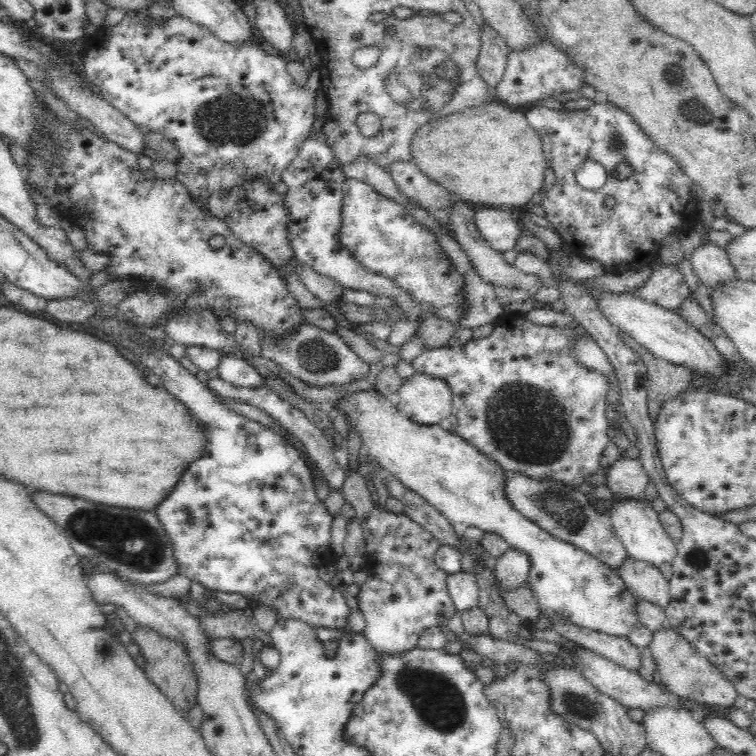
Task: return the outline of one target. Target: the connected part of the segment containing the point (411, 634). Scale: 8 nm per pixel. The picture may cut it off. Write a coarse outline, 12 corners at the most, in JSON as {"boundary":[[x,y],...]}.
{"boundary":[[374,504],[360,520],[363,635],[417,647],[456,612],[441,542]]}

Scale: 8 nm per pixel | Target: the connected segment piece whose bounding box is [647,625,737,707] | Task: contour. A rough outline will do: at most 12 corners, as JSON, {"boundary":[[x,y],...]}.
{"boundary":[[669,625],[647,635],[677,697],[733,706],[737,689]]}

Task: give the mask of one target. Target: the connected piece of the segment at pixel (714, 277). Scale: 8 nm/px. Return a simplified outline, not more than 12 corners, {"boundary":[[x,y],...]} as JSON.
{"boundary":[[701,242],[691,258],[697,280],[716,289],[736,279],[726,251]]}

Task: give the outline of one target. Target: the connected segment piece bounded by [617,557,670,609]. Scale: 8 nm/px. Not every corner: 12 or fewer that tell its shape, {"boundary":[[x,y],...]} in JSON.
{"boundary":[[626,557],[617,574],[637,598],[663,609],[669,581],[659,567]]}

